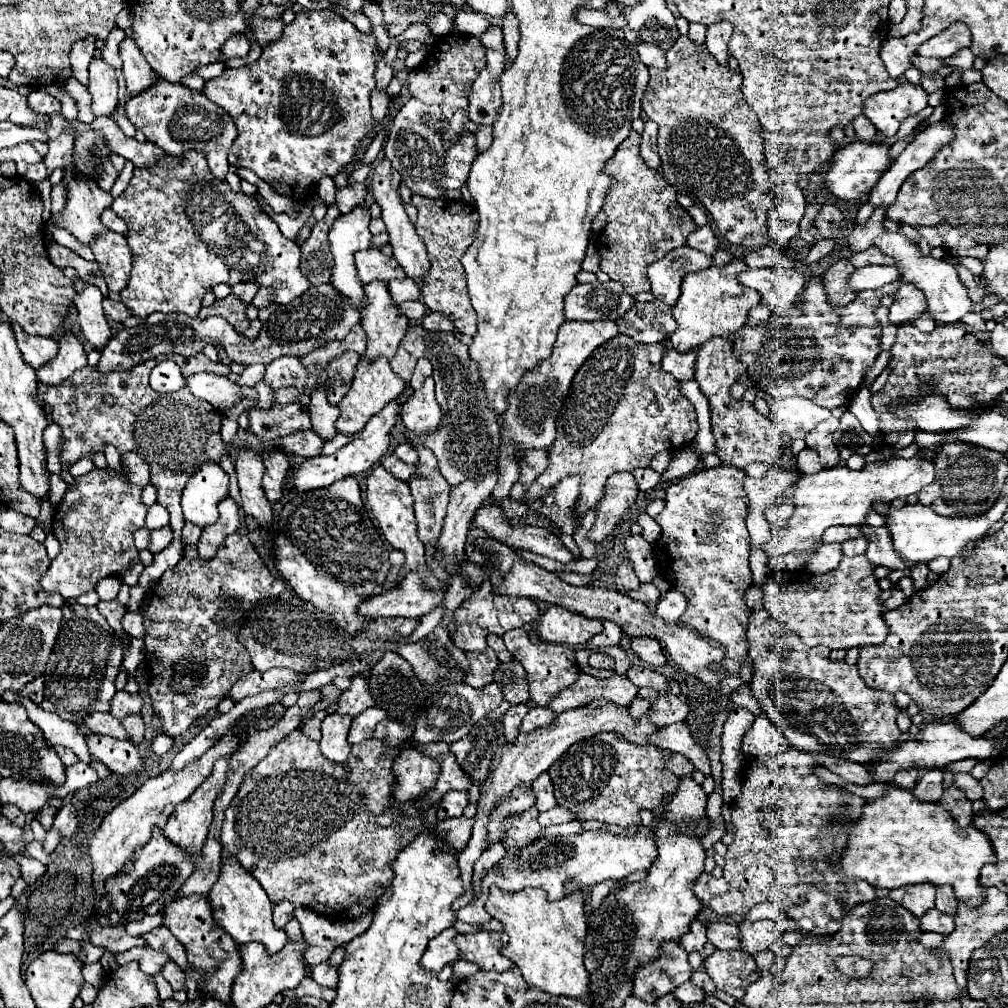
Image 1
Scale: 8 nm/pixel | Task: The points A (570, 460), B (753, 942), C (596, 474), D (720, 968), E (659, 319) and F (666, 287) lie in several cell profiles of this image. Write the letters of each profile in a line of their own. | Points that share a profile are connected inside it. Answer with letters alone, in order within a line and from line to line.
A C
B
D
E
F

